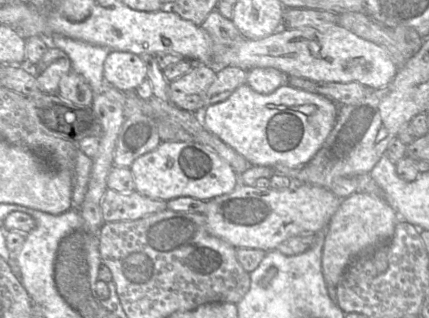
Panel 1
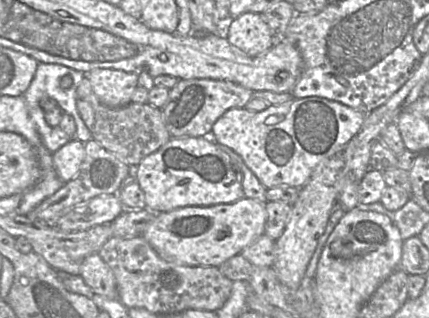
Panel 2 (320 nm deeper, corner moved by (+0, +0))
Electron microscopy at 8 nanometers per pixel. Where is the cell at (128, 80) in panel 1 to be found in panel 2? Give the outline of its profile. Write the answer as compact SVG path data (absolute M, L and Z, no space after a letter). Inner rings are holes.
M97 68L86 73L98 100L111 108L123 107L131 102L138 86L138 75L116 69Z

